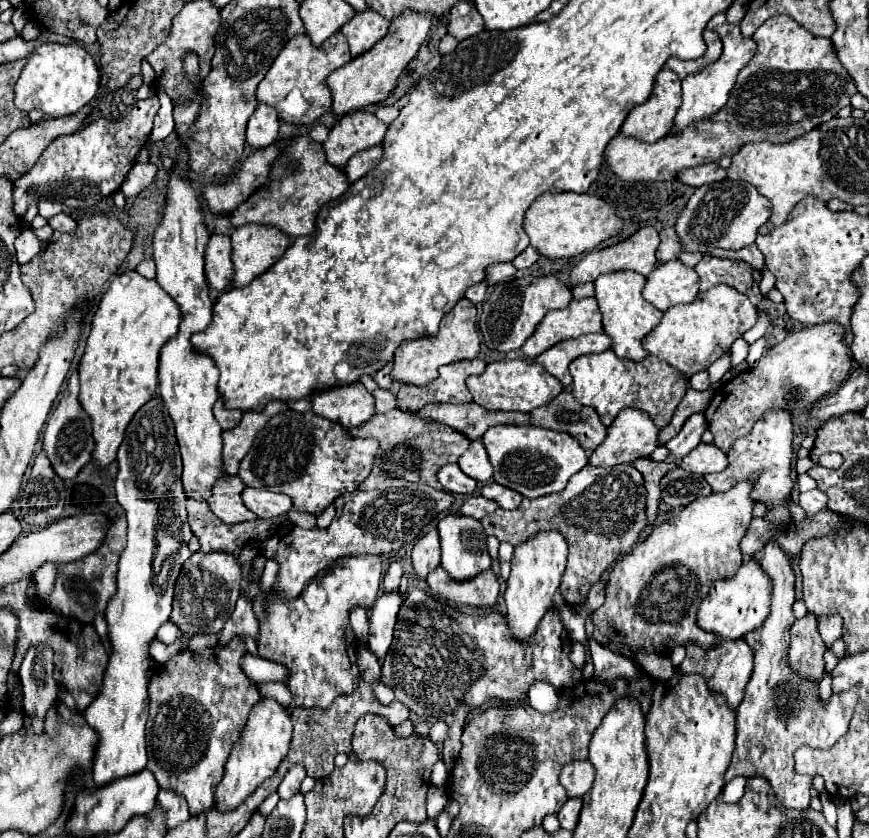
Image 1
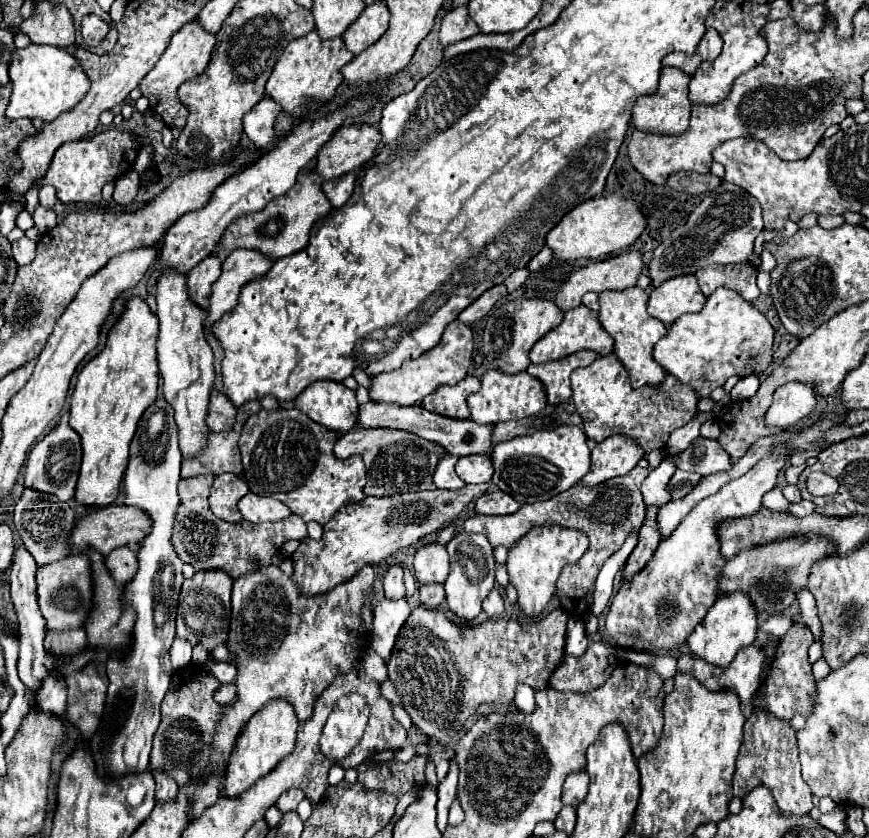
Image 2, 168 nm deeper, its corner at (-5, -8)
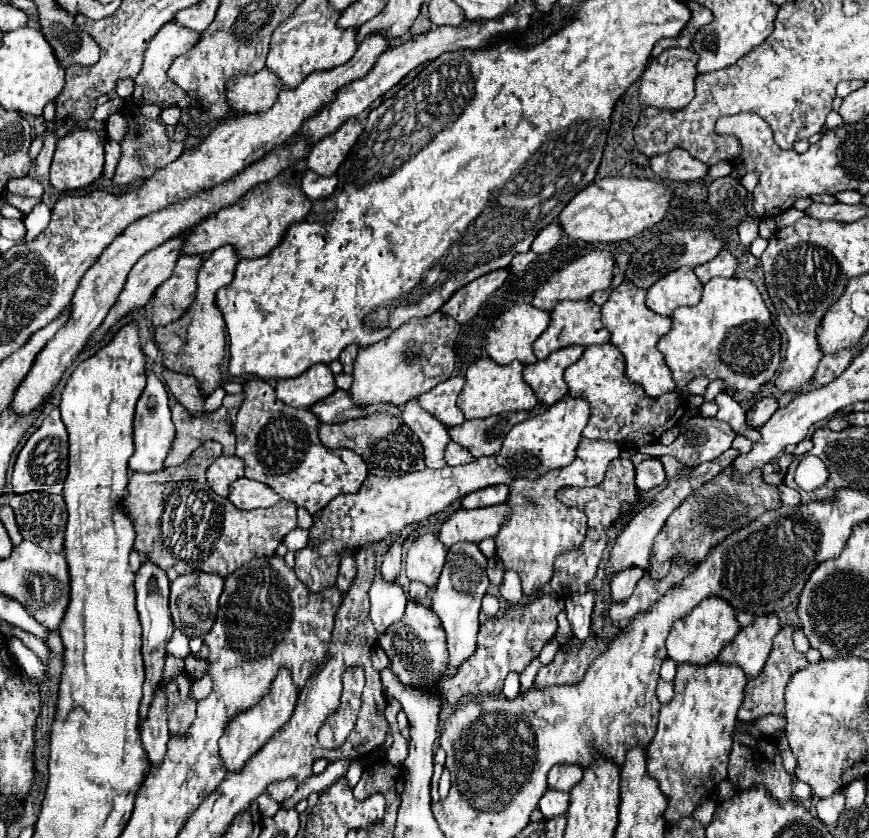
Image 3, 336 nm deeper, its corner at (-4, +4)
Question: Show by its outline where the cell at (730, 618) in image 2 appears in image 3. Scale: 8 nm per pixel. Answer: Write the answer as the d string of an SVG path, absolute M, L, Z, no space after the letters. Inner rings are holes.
M710 596L708 600L702 600L688 616L684 616L672 624L672 630L666 640L668 658L672 658L678 664L692 662L692 664L706 666L718 658L720 650L728 642L732 642L736 632L740 632L740 622L736 618L736 610L726 600L720 600L720 596Z

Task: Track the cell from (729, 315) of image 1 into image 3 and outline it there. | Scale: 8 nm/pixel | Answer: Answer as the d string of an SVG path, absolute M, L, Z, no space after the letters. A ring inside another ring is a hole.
M712 278L704 284L702 300L696 306L680 306L672 314L672 330L658 340L658 350L664 354L676 386L684 392L694 378L724 378L726 392L738 400L748 402L758 396L760 386L770 382L780 366L780 334L772 324L758 288L746 278Z

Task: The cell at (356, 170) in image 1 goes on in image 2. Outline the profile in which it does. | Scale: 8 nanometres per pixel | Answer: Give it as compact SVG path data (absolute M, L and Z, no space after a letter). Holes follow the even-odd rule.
M349 172L333 182L323 182L321 188L333 208L341 208L341 204L345 204L345 200L349 200L349 196L353 194L353 182L355 182L355 172Z

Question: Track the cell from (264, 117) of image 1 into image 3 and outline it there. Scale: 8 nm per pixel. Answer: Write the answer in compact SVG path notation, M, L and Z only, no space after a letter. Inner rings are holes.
M260 70L254 76L236 76L228 80L228 100L234 110L248 114L264 114L278 98L282 82L270 70Z

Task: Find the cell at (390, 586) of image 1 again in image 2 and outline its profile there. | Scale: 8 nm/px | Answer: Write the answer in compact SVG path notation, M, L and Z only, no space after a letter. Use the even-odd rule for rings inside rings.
M392 565L385 578L383 578L383 588L385 588L385 596L391 600L403 598L405 596L405 586L403 586L403 568L400 565Z

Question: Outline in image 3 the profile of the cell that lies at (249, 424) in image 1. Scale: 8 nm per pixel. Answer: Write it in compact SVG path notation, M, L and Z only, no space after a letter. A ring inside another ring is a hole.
M226 394L224 400L222 400L222 406L216 410L216 414L208 414L208 416L192 416L182 404L176 404L172 408L172 420L174 420L174 426L176 426L176 440L172 444L172 450L170 450L168 458L166 458L166 466L184 464L184 460L188 460L188 456L192 456L192 452L208 440L218 440L224 448L224 456L234 454L234 450L236 450L234 422L236 422L236 412L238 412L242 400L244 400L242 394Z

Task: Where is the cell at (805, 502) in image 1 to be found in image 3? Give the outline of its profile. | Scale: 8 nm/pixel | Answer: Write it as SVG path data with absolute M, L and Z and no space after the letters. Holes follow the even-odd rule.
M786 484L778 486L778 490L780 490L780 498L782 498L782 502L784 502L786 506L798 506L798 504L800 504L800 492L798 492L798 490L788 488Z

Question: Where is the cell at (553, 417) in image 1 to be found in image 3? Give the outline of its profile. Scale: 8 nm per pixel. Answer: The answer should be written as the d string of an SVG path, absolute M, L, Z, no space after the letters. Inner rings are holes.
M538 404L528 412L504 412L502 416L490 416L480 420L466 420L464 424L448 430L450 438L460 446L468 448L476 458L494 456L502 448L504 436L514 428L514 424L546 412L550 406Z

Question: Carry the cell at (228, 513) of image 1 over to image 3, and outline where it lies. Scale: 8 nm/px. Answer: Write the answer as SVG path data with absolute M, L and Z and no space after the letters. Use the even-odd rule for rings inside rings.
M220 456L214 460L214 464L206 472L210 488L226 498L230 492L230 484L244 476L244 462L238 456Z

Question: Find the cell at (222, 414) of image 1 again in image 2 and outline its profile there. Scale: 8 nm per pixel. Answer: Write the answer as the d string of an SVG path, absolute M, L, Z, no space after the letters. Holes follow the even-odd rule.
M213 390L209 400L209 412L207 412L207 428L211 432L225 432L233 426L233 420L237 416L237 408L231 404L231 400L223 394Z

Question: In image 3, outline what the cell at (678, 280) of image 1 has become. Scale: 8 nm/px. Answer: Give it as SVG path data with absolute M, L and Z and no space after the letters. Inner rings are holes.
M680 268L656 284L652 284L646 292L646 306L662 316L672 316L678 306L694 306L702 298L702 282L690 268Z

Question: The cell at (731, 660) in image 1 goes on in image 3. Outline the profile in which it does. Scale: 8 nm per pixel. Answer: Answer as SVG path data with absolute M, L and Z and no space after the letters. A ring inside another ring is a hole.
M776 614L758 616L752 626L742 628L738 636L722 648L718 662L738 664L748 678L756 678L772 650L772 638L780 630L780 620Z

